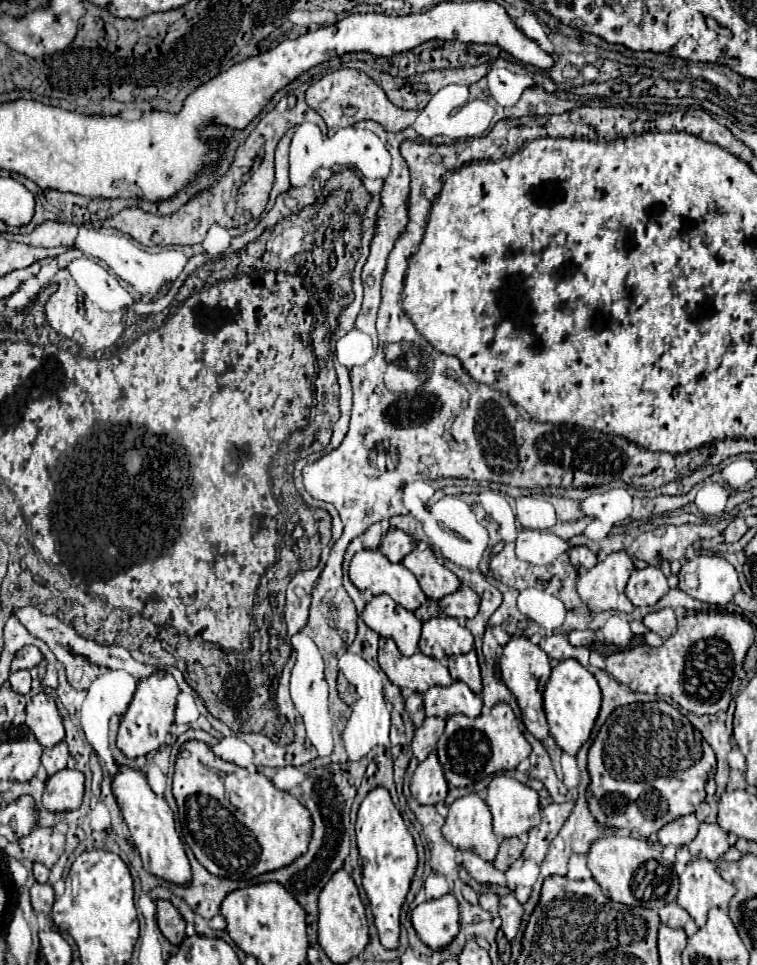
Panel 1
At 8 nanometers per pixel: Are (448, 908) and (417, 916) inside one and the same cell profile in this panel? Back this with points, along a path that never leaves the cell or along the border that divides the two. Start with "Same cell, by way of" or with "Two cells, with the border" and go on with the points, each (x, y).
Same cell, by way of (436, 920)

